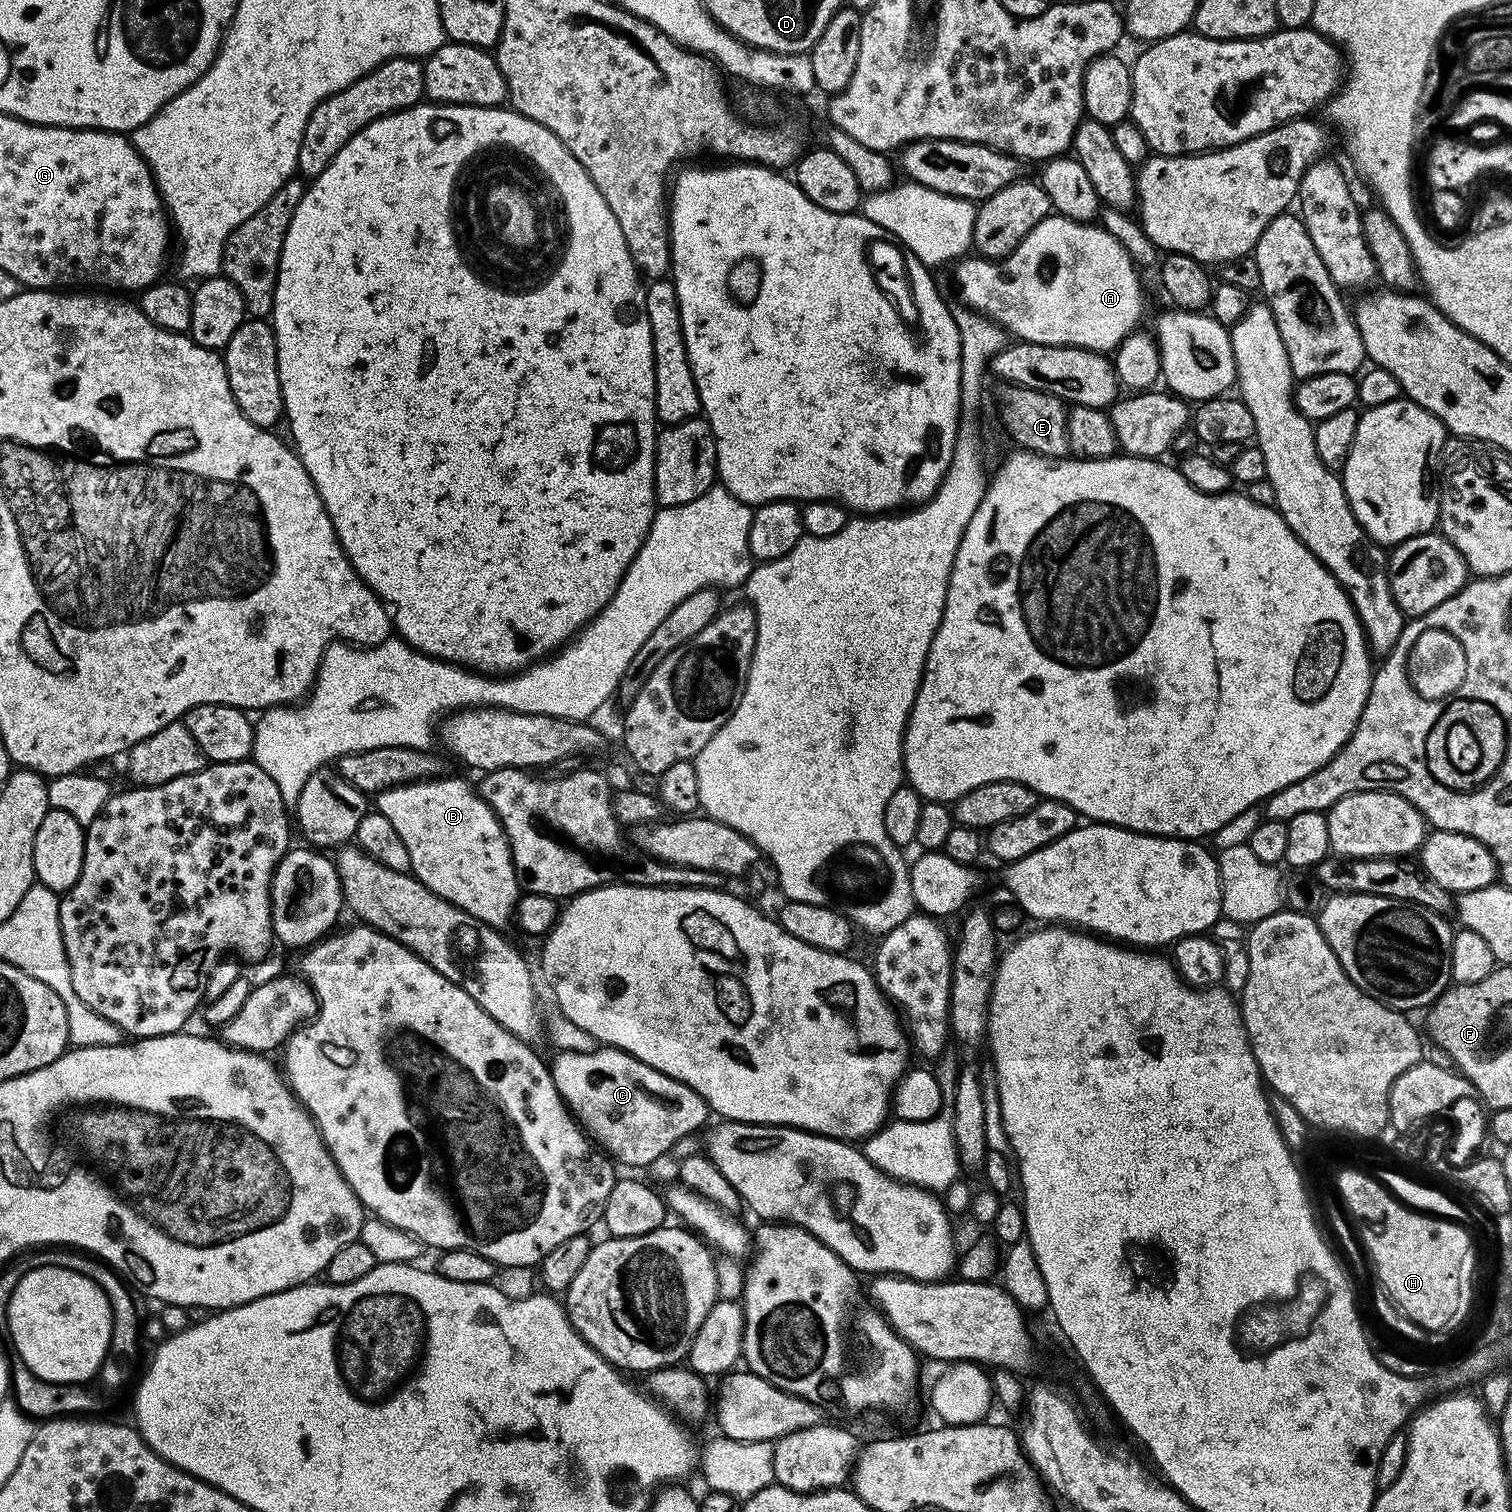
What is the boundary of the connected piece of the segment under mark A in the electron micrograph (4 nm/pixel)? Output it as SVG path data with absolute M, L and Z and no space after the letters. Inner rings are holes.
M1050 214L1042 222L1038 222L1038 226L1034 226L1034 230L1030 230L1030 234L1026 234L1026 238L1022 238L1020 245L1011 254L1005 256L1004 259L961 259L955 265L955 268L957 267L956 288L960 291L959 303L999 324L1009 337L1015 338L1017 341L1025 340L1026 342L1041 344L1042 346L1074 346L1075 348L1085 348L1091 352L1102 352L1105 354L1115 353L1121 342L1131 332L1137 331L1141 327L1140 319L1144 316L1144 288L1140 285L1140 276L1136 273L1136 264L1132 261L1131 254L1124 249L1123 242L1114 233L1107 232L1106 229L1099 228L1098 225L1099 223L1096 222L1071 220L1068 216Z

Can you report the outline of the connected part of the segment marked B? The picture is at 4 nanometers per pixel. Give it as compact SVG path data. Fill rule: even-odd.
M449 774L439 780L419 780L413 784L399 784L375 793L375 811L386 816L394 826L410 856L411 875L421 880L438 898L458 906L466 914L488 924L497 930L511 925L516 911L516 901L522 895L520 879L516 876L516 867L512 861L512 851L500 819L494 814L475 787L472 788L455 774Z

